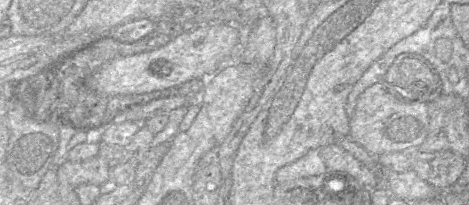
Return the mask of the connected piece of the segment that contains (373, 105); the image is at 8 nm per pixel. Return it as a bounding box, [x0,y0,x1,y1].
[349,82,428,157]

